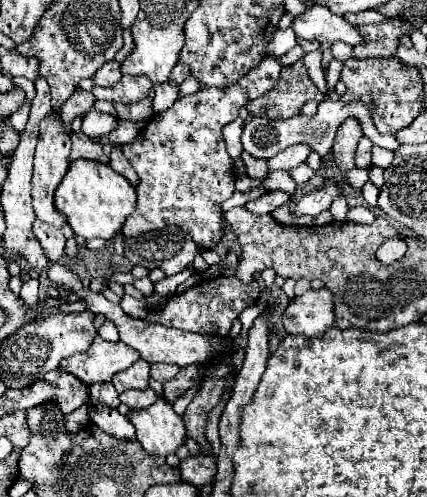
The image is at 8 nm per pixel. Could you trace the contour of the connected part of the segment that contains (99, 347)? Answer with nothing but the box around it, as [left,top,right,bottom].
[59,336,139,384]

